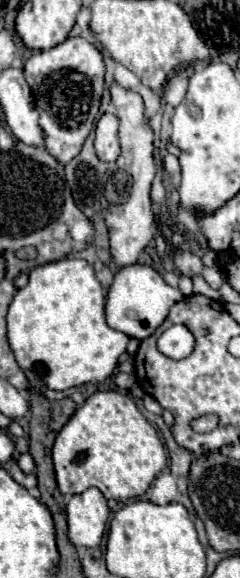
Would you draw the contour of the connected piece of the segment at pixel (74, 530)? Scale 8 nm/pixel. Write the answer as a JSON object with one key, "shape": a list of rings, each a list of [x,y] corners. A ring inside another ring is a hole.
{"shape":[[[88,488],[86,492],[72,496],[66,506],[70,542],[76,548],[98,548],[106,530],[108,514],[106,498],[98,488]]]}

